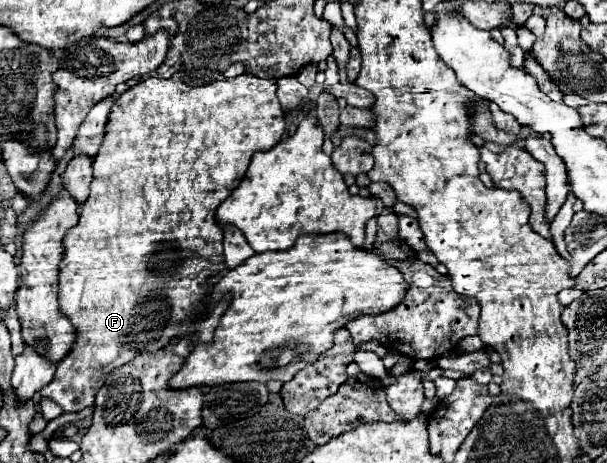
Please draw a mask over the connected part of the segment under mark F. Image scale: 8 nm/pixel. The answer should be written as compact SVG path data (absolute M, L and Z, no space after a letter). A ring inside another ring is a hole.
M202 69L202 75L198 71L194 73L186 73L186 81L174 81L174 79L146 79L140 81L138 85L134 85L130 91L118 95L108 123L106 123L106 135L104 141L100 145L98 155L94 157L92 169L94 169L94 179L90 185L90 195L84 201L84 205L80 207L80 219L78 223L68 229L66 237L64 237L64 257L60 261L60 293L58 293L58 303L60 303L60 311L62 315L66 315L70 319L70 323L76 329L76 341L72 345L72 349L68 351L68 355L64 359L58 361L54 379L40 389L42 397L48 397L52 401L56 401L64 411L82 411L84 407L94 405L94 397L98 393L98 389L104 385L106 375L110 371L114 371L116 367L122 367L126 363L130 363L136 355L140 353L154 353L158 349L162 349L172 337L192 337L196 333L196 341L202 343L210 343L212 341L212 333L216 329L220 317L222 317L228 303L230 303L230 295L226 295L222 301L218 302L212 309L201 315L203 309L198 305L211 292L211 287L207 285L208 277L220 273L222 269L226 269L224 265L224 257L222 257L222 229L216 221L216 209L218 205L238 187L238 181L244 177L248 163L252 159L252 155L256 151L266 151L270 147L274 147L282 133L284 133L284 111L278 103L276 97L276 81L274 79L260 79L254 75L238 75L232 79L224 79L220 73L216 71L206 71ZM198 317L202 317L202 323L198 324Z

